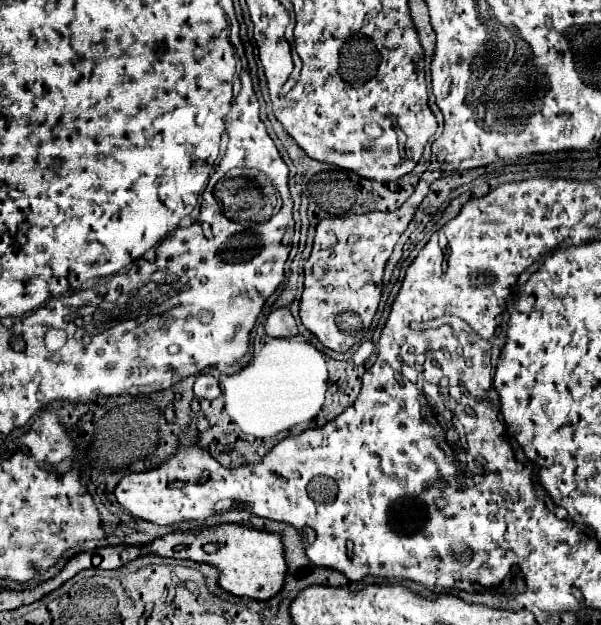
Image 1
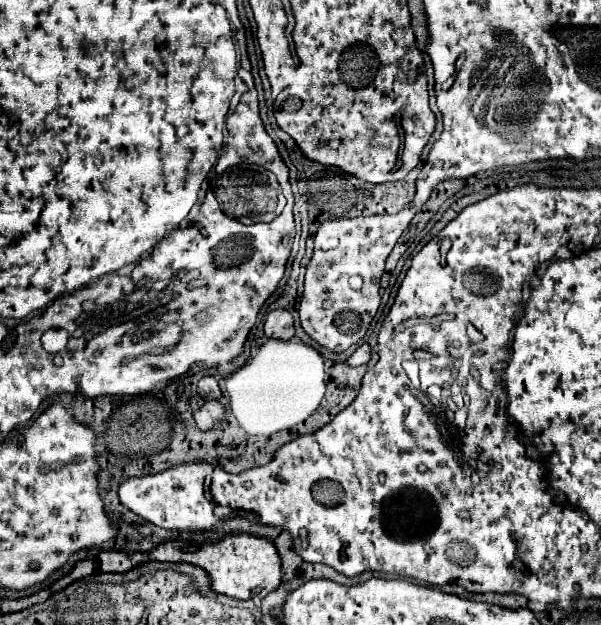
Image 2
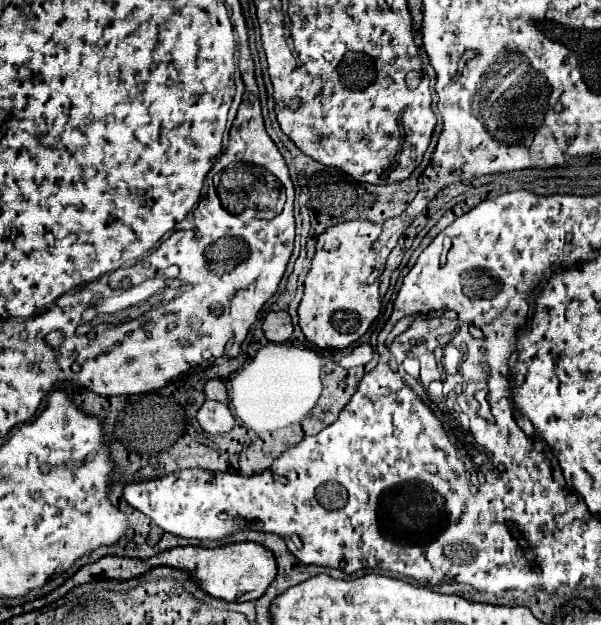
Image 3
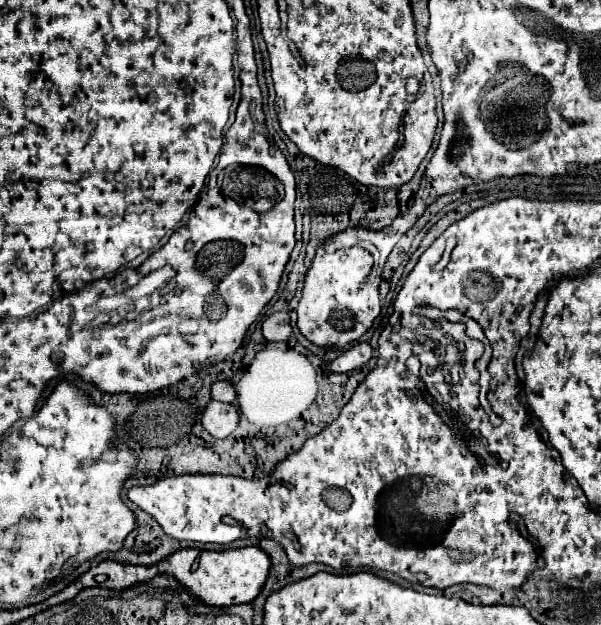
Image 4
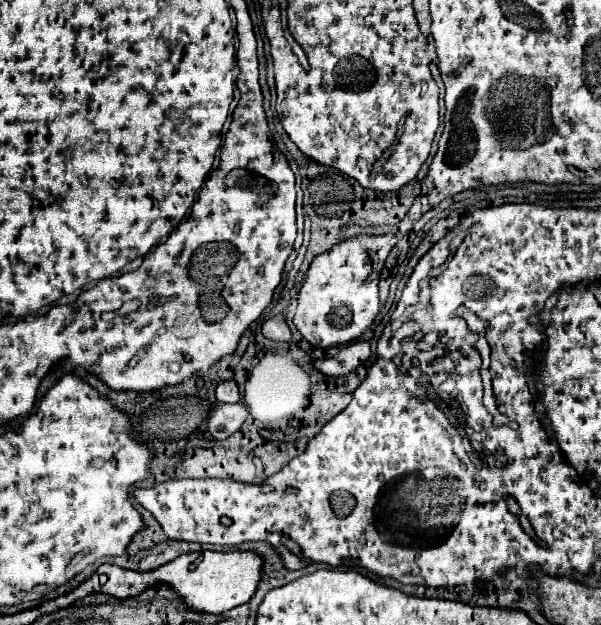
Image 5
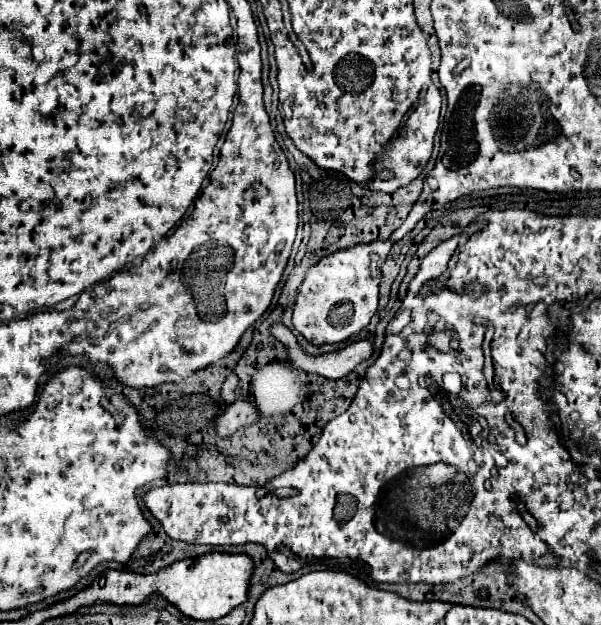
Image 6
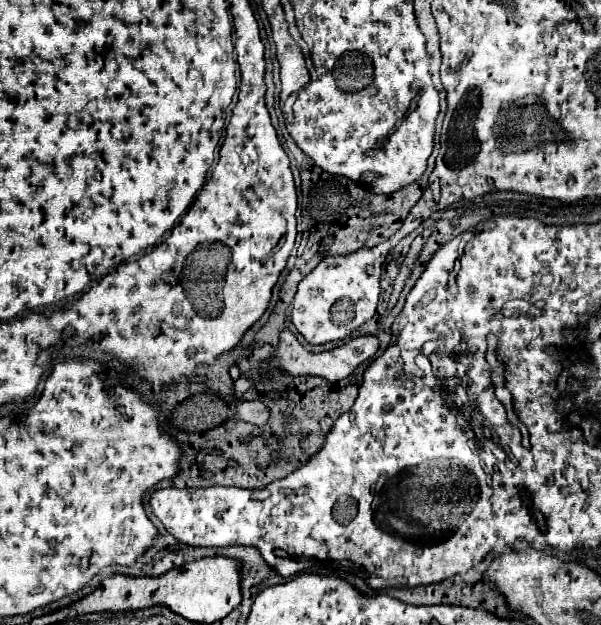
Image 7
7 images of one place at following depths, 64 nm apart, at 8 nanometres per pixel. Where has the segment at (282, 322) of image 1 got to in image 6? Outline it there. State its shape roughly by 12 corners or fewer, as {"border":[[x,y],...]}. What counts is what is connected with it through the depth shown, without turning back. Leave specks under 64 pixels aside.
{"border":[[284,326],[272,334],[286,346],[288,364],[338,380],[374,352],[370,340],[312,356]]}

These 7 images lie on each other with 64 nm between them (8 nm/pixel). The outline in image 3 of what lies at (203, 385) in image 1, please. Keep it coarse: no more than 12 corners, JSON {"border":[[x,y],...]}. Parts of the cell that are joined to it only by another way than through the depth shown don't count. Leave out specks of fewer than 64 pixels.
{"border":[[208,380],[206,398],[228,402],[222,380]]}

